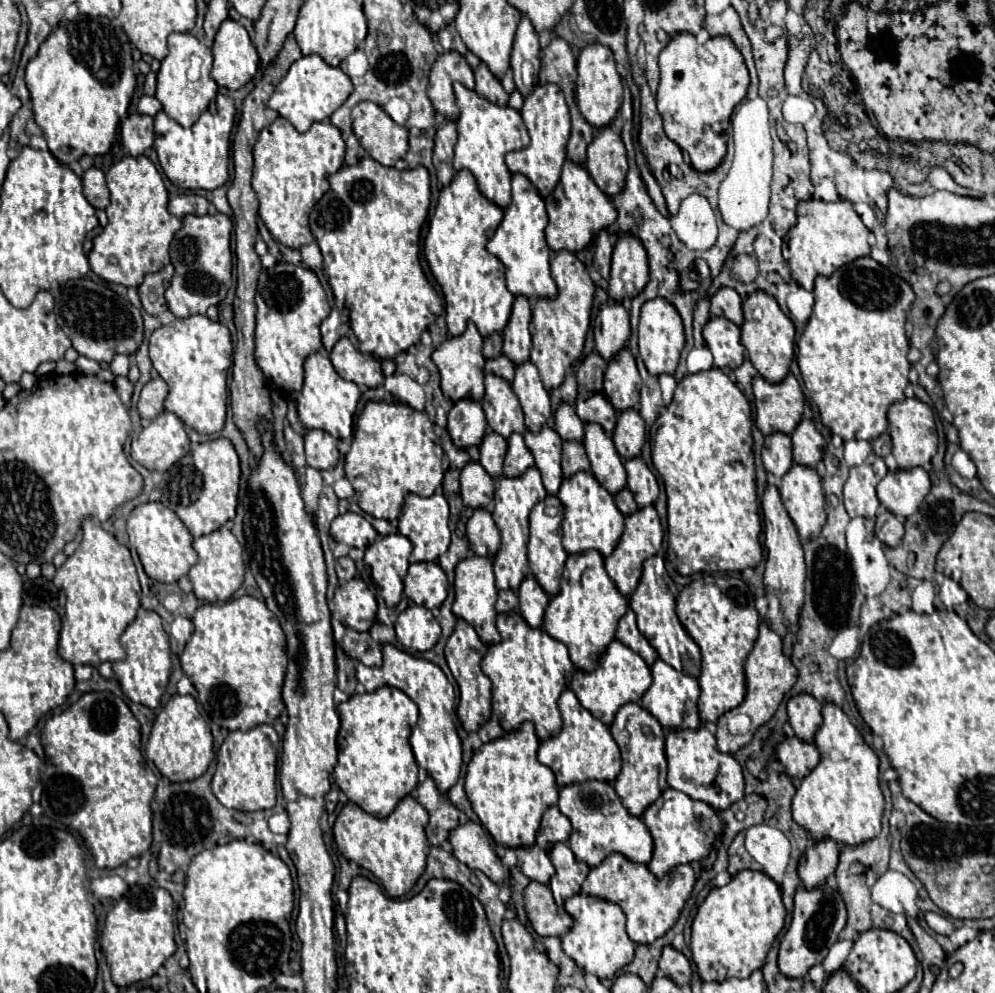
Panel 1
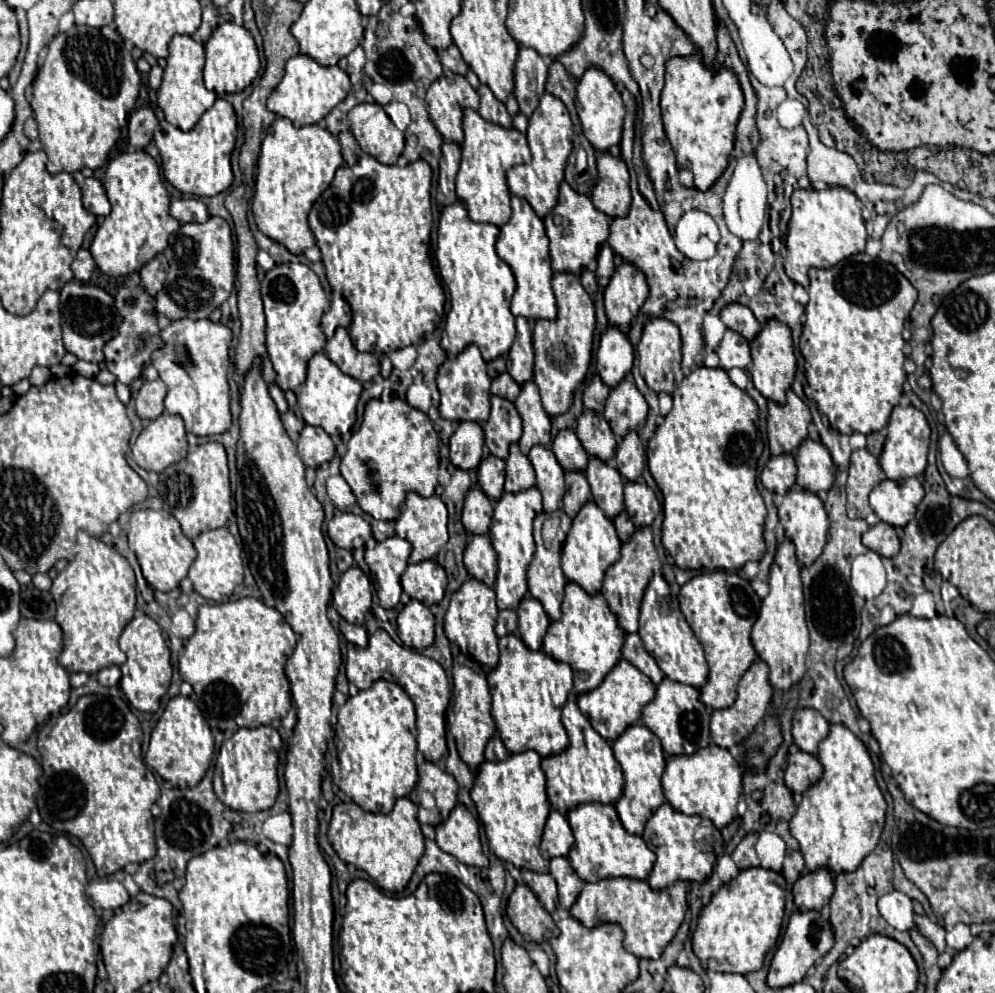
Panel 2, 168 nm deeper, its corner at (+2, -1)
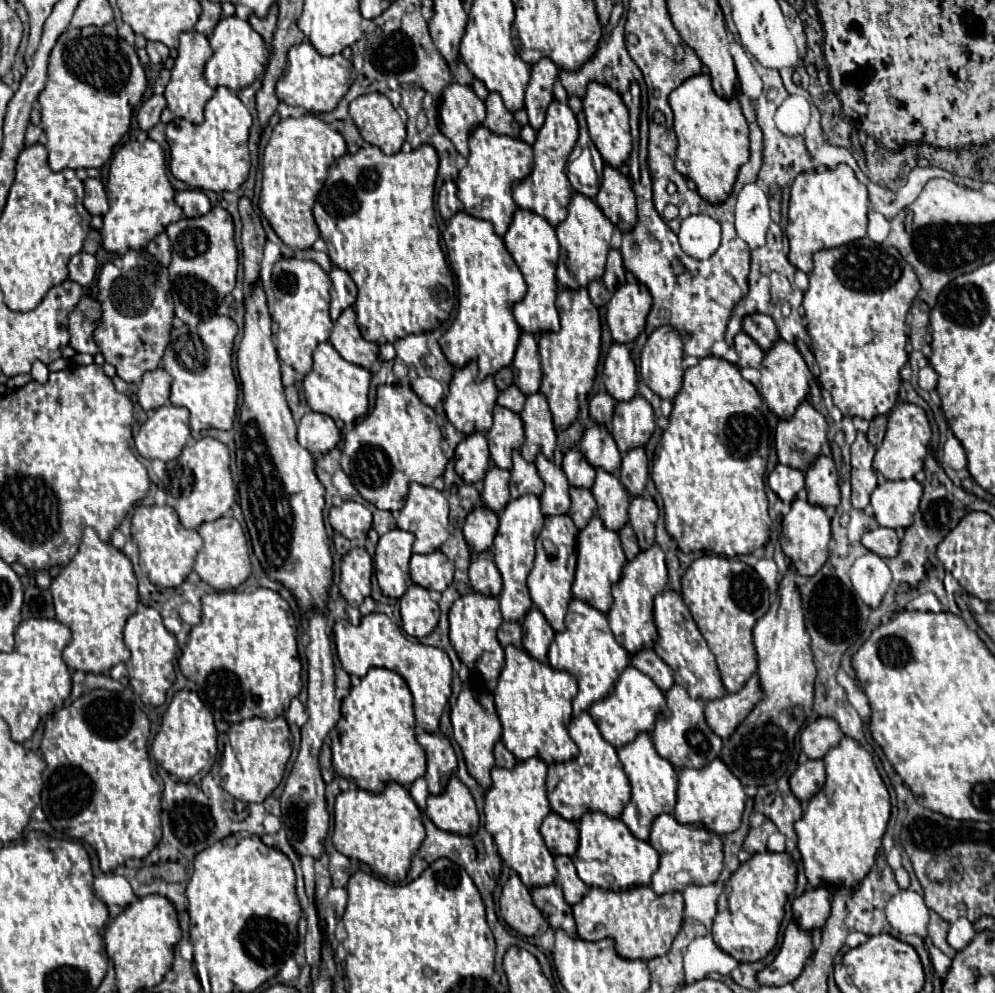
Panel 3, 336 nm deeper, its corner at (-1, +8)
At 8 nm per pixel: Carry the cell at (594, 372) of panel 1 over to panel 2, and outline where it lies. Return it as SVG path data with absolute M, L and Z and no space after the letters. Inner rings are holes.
M593 374L585 392L583 392L583 404L585 408L593 410L593 412L603 412L603 406L605 406L605 398L609 394L609 386L605 386L599 378L599 374Z

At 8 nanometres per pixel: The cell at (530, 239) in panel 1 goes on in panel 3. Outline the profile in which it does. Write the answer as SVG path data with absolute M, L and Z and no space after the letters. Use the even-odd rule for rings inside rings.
M518 209L514 213L514 219L510 223L508 233L504 235L504 245L512 259L516 261L518 269L524 275L524 281L528 285L526 297L514 305L514 317L522 331L540 335L540 333L554 333L560 329L560 317L556 311L556 293L558 293L558 281L556 281L556 265L558 265L558 239L554 227L542 219L536 213Z

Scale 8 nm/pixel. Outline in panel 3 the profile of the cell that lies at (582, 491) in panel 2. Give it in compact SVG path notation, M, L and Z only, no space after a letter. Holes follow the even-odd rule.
M576 487L570 489L570 499L572 499L570 517L578 529L584 529L584 525L588 525L588 521L596 515L596 501L588 489Z

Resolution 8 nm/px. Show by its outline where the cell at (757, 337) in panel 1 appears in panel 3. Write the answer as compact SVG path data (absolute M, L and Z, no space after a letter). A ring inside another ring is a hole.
M778 341L764 357L762 361L762 367L760 367L760 373L762 373L762 381L760 381L760 395L764 397L766 405L770 407L770 411L780 417L780 419L790 419L798 405L802 401L806 401L808 393L810 393L810 385L808 385L808 377L810 377L810 371L802 359L802 355L798 353L798 349L792 345L792 343L786 343L786 341Z

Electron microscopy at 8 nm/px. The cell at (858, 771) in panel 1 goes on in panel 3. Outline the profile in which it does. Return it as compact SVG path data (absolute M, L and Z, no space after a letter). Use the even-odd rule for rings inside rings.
M844 737L838 747L826 753L824 765L826 785L794 825L798 849L810 887L832 885L854 889L876 863L890 817L890 795L870 753L850 737Z

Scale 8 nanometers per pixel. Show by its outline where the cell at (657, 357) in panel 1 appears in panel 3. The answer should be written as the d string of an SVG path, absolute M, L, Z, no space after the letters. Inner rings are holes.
M670 325L658 327L642 349L642 379L660 397L674 399L682 387L682 341Z

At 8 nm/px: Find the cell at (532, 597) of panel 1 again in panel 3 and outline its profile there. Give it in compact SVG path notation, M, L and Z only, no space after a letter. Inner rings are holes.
M530 609L522 621L522 647L536 661L546 663L548 645L552 643L554 631L538 609Z

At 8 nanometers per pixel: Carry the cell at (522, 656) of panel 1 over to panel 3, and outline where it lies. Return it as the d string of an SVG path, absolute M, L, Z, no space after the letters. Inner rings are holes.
M512 645L506 647L506 663L500 669L498 685L494 689L494 705L502 723L502 743L516 757L516 761L526 761L528 757L540 757L544 763L560 763L576 757L576 743L568 735L568 721L572 719L572 697L576 697L576 679L570 673L556 671L546 663L532 659L526 651Z

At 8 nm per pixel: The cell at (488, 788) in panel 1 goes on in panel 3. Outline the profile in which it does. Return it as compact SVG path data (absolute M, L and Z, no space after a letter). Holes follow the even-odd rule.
M538 757L518 763L514 769L494 767L492 787L484 799L486 831L492 835L502 861L514 869L522 883L530 889L536 885L552 885L556 881L554 857L546 849L540 835L540 825L550 813L550 803L546 797L546 763Z

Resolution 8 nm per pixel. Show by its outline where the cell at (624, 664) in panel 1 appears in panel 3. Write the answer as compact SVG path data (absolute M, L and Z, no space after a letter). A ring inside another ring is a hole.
M628 665L624 669L624 673L620 675L614 691L606 699L594 703L588 713L594 719L602 737L612 747L620 749L620 747L628 745L630 741L634 741L636 735L652 733L652 729L656 725L656 717L660 713L664 713L664 693L658 689L658 685L648 675L644 675L636 667Z

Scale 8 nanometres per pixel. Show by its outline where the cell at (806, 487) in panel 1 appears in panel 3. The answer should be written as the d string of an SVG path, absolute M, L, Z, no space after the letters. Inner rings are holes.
M798 497L792 503L790 513L782 521L780 545L782 545L782 551L784 551L786 559L796 569L798 575L812 577L820 571L820 567L828 559L828 543L830 543L830 519L828 519L826 511L822 507L810 505L806 499Z

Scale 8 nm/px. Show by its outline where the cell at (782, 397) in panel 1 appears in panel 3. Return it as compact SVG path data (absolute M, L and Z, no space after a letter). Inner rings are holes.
M802 403L792 419L780 419L776 429L778 461L798 471L808 471L822 445L828 441L828 423L810 403Z

